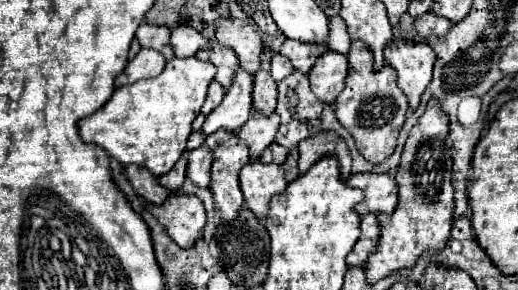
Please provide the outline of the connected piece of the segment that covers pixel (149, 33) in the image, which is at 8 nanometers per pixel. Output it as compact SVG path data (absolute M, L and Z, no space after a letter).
M142 23L136 31L136 39L140 41L142 47L152 47L152 49L160 51L166 59L174 57L172 49L170 49L170 29L166 29L166 27Z

